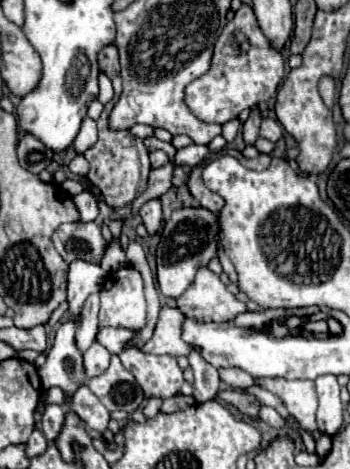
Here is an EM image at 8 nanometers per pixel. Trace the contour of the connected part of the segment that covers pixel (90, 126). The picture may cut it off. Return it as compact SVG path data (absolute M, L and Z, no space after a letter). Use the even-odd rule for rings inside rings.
M86 117L82 121L82 127L80 127L76 139L74 139L76 153L84 153L88 147L92 147L96 143L96 139L98 139L98 135L96 135L96 121L90 119L90 117Z

